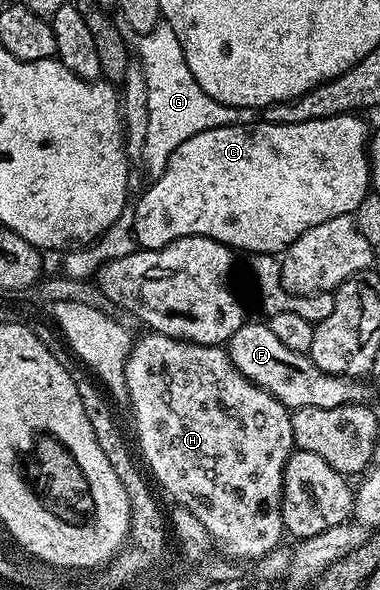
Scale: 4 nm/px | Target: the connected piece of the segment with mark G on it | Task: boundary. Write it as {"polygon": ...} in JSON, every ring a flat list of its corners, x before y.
{"polygon":[[160,21,148,35,138,36,137,42,139,42,137,63,142,67,145,84,148,85,149,109,149,129,146,130,142,166,148,176,151,174,151,177,158,177,165,169,171,154,177,149,177,145,181,145,181,141,189,141,189,137,193,137,205,129,228,126,229,109,224,103,218,103,213,97,209,97,209,93,205,93,205,89,201,89,201,85,197,85,193,73,189,73,189,65,185,61,181,41,177,41,177,33,173,33,173,29,167,22]]}

